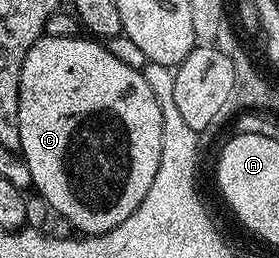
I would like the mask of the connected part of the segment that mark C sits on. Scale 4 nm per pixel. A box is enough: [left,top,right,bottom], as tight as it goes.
[20,35,162,235]

